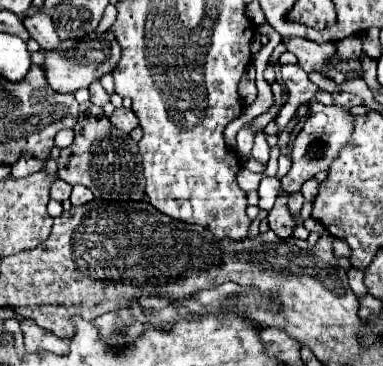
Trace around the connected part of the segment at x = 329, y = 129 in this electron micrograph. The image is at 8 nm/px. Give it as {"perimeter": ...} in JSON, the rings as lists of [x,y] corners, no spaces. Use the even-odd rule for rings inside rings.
{"perimeter":[[[312,98],[308,120],[292,146],[292,154],[290,154],[292,168],[284,178],[280,178],[282,192],[286,194],[298,192],[306,180],[314,178],[314,174],[328,170],[330,164],[340,154],[340,150],[348,144],[348,138],[352,136],[352,128],[354,128],[354,116],[350,114],[350,106],[324,106]]]}

